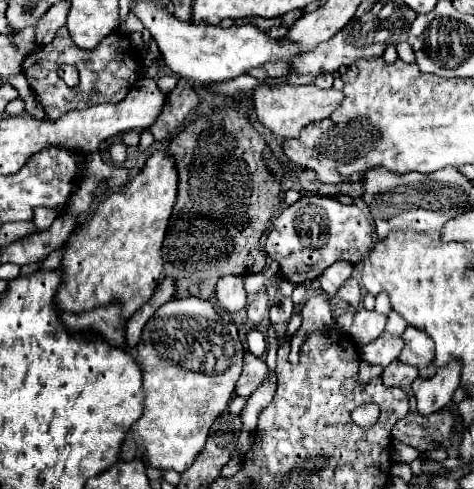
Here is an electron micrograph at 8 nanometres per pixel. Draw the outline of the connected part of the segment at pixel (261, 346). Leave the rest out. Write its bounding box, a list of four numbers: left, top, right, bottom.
[247,329,267,357]

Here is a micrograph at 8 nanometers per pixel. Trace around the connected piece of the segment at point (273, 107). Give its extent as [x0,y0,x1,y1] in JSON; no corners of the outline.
[253,85,343,139]

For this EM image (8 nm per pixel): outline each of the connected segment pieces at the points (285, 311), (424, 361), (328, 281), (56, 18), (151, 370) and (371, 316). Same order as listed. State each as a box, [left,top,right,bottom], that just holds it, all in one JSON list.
[[269,297,294,323],[399,327,435,379],[319,261,353,297],[35,1,69,47],[121,297,243,473],[351,309,387,347]]

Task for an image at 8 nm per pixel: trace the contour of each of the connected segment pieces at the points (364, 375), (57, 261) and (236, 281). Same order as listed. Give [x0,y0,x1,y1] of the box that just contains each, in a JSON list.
[[359,362,383,384],[41,246,64,270],[217,275,247,313]]

